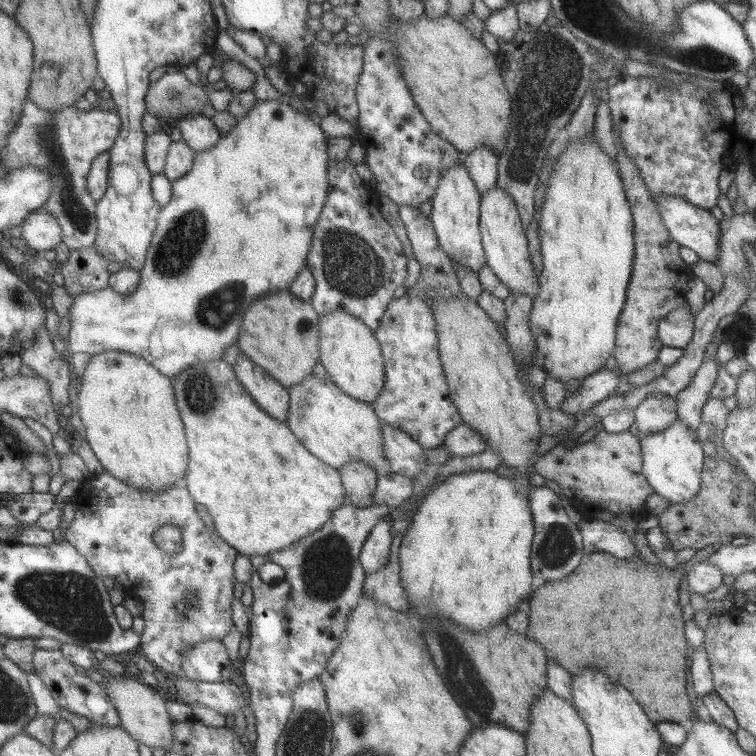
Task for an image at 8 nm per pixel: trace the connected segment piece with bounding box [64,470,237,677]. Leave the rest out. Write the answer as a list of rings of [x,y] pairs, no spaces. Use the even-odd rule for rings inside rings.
[[[103,470],[100,474],[88,473],[80,481],[80,488],[73,498],[75,516],[65,530],[65,540],[77,553],[83,555],[91,571],[99,577],[113,578],[119,583],[123,594],[142,605],[143,632],[140,636],[140,653],[161,672],[162,676],[181,676],[181,655],[187,647],[203,639],[223,638],[233,628],[231,602],[233,600],[233,562],[237,551],[214,531],[207,530],[195,511],[195,504],[185,485],[169,485],[158,493],[141,492]],[[163,524],[177,526],[183,538],[183,547],[173,555],[163,552],[153,543],[153,530]]]

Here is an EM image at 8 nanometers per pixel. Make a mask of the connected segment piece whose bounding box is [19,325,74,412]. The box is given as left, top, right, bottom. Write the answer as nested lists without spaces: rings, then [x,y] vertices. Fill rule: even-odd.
[[[43,325],[37,329],[33,345],[19,355],[21,365],[31,368],[35,374],[47,381],[55,412],[60,412],[61,408],[69,403],[67,390],[74,375],[71,373],[69,362],[66,364],[61,354],[53,349],[49,332]]]

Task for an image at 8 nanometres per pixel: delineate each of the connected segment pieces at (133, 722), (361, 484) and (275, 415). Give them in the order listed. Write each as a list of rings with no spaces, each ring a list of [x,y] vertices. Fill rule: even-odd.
[[[105,674],[107,681],[102,684],[109,702],[113,704],[119,717],[120,727],[135,740],[138,745],[145,745],[151,750],[161,748],[167,750],[172,740],[170,720],[165,710],[165,698],[162,696],[161,688],[132,680],[129,677],[115,674]]]
[[[349,459],[345,465],[341,466],[338,473],[347,504],[359,508],[371,505],[370,495],[375,491],[377,470],[363,461]]]
[[[239,354],[232,365],[235,377],[261,410],[277,421],[287,420],[289,394],[277,380],[254,364],[245,354]]]

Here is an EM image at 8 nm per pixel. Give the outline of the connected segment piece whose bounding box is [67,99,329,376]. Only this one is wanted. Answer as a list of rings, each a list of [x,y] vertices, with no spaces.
[[[277,99],[257,101],[245,115],[236,119],[235,126],[232,126],[227,133],[220,133],[218,135],[217,142],[211,148],[203,151],[195,151],[195,156],[193,159],[193,165],[191,169],[185,173],[181,178],[171,181],[171,196],[170,200],[165,206],[161,206],[159,209],[158,216],[156,217],[156,228],[153,236],[151,236],[151,241],[149,244],[149,249],[147,250],[147,255],[141,270],[139,270],[140,280],[136,290],[127,296],[115,296],[115,293],[111,288],[105,288],[104,290],[99,290],[97,292],[85,292],[84,294],[79,294],[78,296],[71,297],[71,307],[69,308],[69,334],[67,337],[67,352],[69,356],[76,353],[89,354],[100,354],[101,352],[123,352],[125,354],[133,354],[138,358],[143,358],[147,360],[149,364],[153,364],[161,374],[165,376],[175,376],[183,369],[196,364],[197,362],[211,362],[213,360],[221,360],[221,355],[223,355],[223,350],[229,347],[231,344],[235,343],[239,334],[237,328],[239,328],[241,317],[244,309],[247,309],[255,299],[260,298],[264,294],[269,294],[270,292],[279,292],[281,290],[287,290],[292,279],[296,276],[299,270],[306,266],[306,257],[309,253],[312,240],[312,231],[314,230],[317,219],[320,216],[321,209],[323,208],[326,194],[328,191],[327,182],[327,135],[323,133],[323,130],[319,127],[320,118],[316,114],[310,113],[305,115],[304,113],[298,112],[295,108],[292,108],[289,104],[279,101]]]

